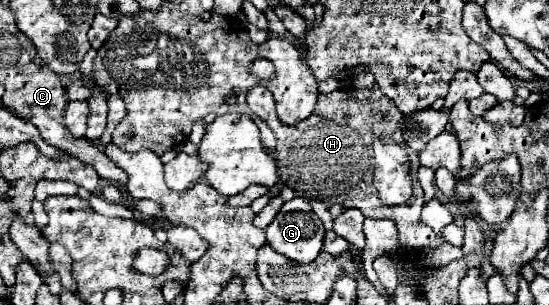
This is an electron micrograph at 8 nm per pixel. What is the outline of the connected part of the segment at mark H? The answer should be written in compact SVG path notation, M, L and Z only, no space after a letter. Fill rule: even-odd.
M256 85L248 91L246 97L248 107L254 111L256 117L266 121L266 125L274 131L278 143L276 143L276 163L278 163L278 175L280 183L286 187L292 187L298 197L304 199L316 199L324 201L328 205L340 203L350 207L358 207L366 217L374 219L392 219L398 227L400 225L412 225L412 229L402 231L404 245L416 245L410 249L422 249L422 247L440 247L444 243L442 237L438 237L428 225L420 221L420 211L424 201L420 183L416 175L412 173L414 183L414 195L410 203L402 205L384 205L376 193L376 187L372 185L372 167L374 165L362 165L362 147L372 147L376 133L396 131L396 125L402 119L402 113L386 99L378 85L372 89L344 89L344 91L332 91L328 95L320 95L314 115L310 119L304 119L296 127L286 127L278 121L274 113L272 93L264 85ZM364 103L364 105L362 105ZM414 211L414 217L412 217ZM410 237L410 239L408 239Z

